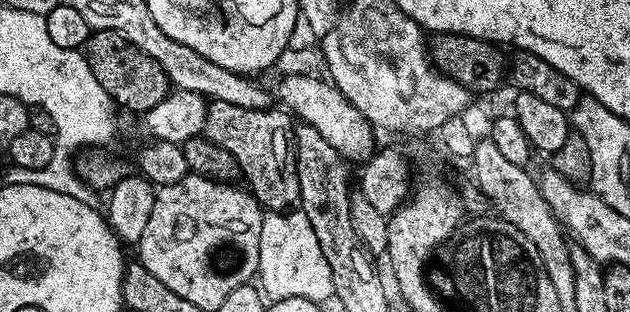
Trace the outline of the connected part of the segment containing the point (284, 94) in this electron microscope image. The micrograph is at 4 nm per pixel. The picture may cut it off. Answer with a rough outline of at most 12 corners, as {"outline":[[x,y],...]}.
{"outline":[[279,77],[275,99],[348,162],[376,151],[374,125],[331,81]]}

